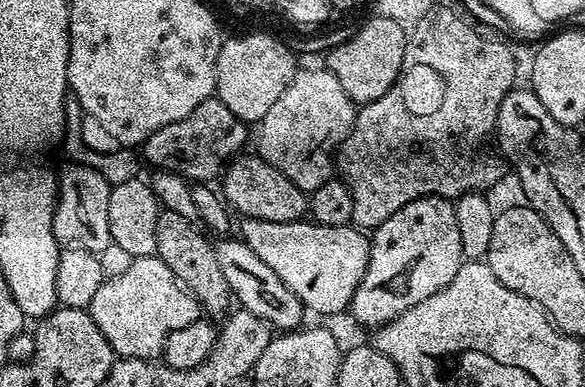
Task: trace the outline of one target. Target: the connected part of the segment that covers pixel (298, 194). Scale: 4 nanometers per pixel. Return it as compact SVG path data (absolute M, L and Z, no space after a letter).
M240 154L235 157L223 169L222 181L224 180L224 192L222 188L222 200L233 213L249 220L265 220L266 222L290 222L301 219L308 211L308 197L300 188L295 188L291 182L279 172L270 162L263 160L259 154L244 156Z

